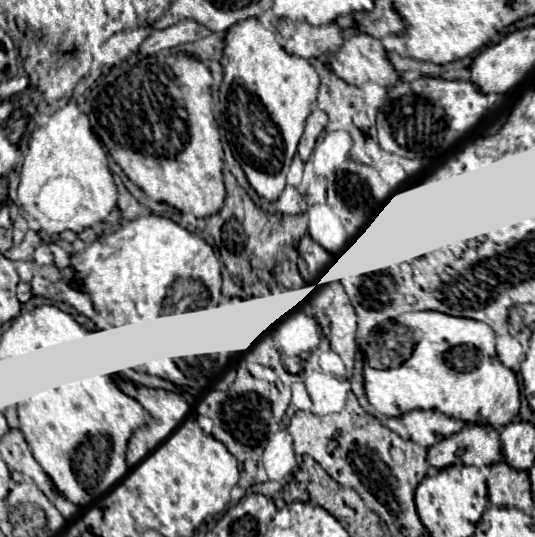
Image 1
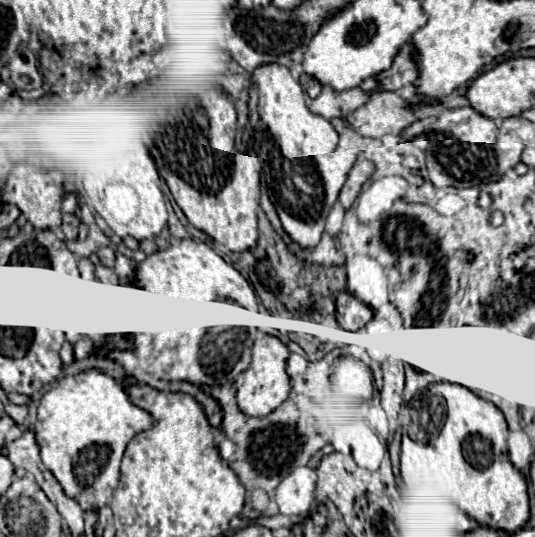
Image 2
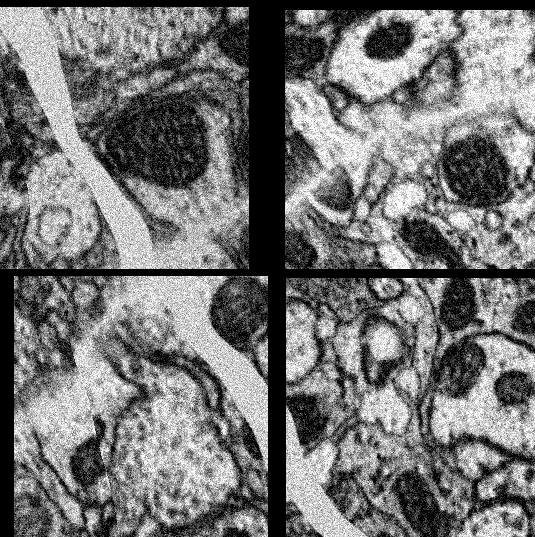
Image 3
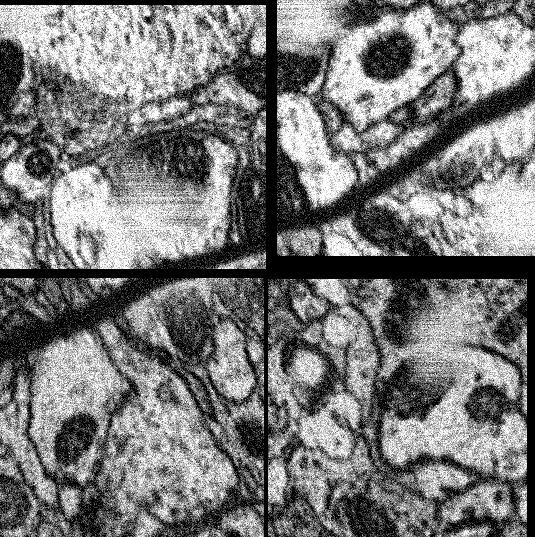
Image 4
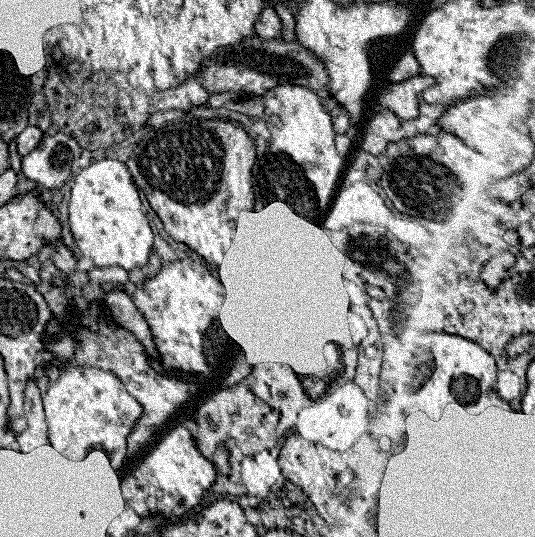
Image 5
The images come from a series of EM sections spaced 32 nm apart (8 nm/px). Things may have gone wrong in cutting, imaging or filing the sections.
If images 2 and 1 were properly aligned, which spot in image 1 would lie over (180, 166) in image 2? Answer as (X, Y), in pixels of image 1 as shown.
(131, 138)

